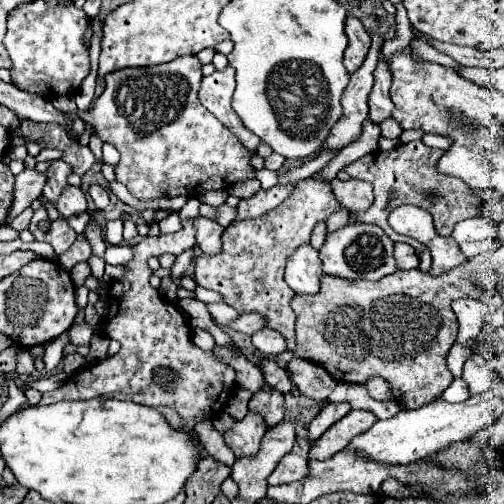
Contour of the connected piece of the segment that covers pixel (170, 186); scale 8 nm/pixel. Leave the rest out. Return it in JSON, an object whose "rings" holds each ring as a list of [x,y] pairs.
{"rings":[[[177,57],[169,63],[163,63],[163,65],[153,65],[153,67],[131,67],[131,69],[119,69],[119,71],[113,71],[105,77],[105,93],[101,97],[97,97],[91,105],[91,109],[79,113],[79,117],[87,123],[91,123],[97,131],[97,135],[115,145],[117,151],[121,153],[121,161],[115,165],[115,179],[119,183],[123,183],[129,193],[137,199],[163,199],[163,197],[175,197],[183,191],[187,191],[189,187],[189,197],[199,197],[201,193],[205,191],[217,191],[217,189],[227,189],[231,185],[235,185],[237,181],[245,181],[245,179],[255,179],[255,167],[251,165],[251,159],[253,159],[253,151],[249,151],[247,147],[241,147],[241,141],[235,139],[235,135],[219,123],[219,119],[215,115],[209,115],[209,111],[205,111],[205,107],[199,103],[199,87],[201,87],[201,63],[197,57]]]}

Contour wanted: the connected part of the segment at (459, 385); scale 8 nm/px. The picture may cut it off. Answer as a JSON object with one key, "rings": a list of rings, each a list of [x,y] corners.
{"rings":[[[455,379],[451,383],[451,387],[441,393],[437,399],[439,401],[449,401],[449,403],[459,403],[459,401],[465,401],[469,397],[469,391],[467,391],[467,383],[463,379]]]}

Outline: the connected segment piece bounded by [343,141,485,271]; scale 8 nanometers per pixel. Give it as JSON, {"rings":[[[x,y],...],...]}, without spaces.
{"rings":[[[411,141],[407,145],[403,145],[403,143],[397,145],[393,151],[387,151],[387,153],[375,151],[371,155],[365,155],[365,157],[349,163],[343,169],[345,173],[349,173],[355,179],[363,179],[363,181],[373,183],[375,201],[365,213],[357,213],[357,217],[363,219],[363,223],[379,225],[393,241],[403,241],[403,243],[409,243],[411,247],[415,247],[415,251],[417,251],[417,255],[421,259],[421,265],[419,265],[421,271],[429,271],[429,267],[431,267],[429,249],[423,243],[419,243],[417,239],[397,235],[387,225],[389,211],[395,209],[397,205],[421,207],[421,209],[425,209],[425,211],[429,211],[433,215],[433,223],[435,223],[437,235],[447,237],[447,235],[451,235],[453,227],[459,221],[469,219],[469,217],[477,217],[481,213],[483,203],[485,203],[481,197],[477,197],[473,193],[473,189],[469,189],[467,183],[461,183],[461,179],[455,179],[455,177],[449,177],[449,175],[441,175],[437,171],[437,161],[441,159],[443,153],[445,153],[443,149],[427,147],[427,145],[423,145],[423,141]]]}

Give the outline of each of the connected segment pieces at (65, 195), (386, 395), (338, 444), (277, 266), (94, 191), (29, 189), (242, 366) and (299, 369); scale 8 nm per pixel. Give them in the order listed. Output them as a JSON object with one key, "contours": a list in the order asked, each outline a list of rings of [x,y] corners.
{"contours":[[[[67,187],[61,193],[59,201],[57,201],[57,211],[61,215],[65,215],[65,217],[85,213],[87,211],[87,197],[85,197],[85,193],[79,187]]],[[[373,377],[365,381],[365,389],[369,391],[369,395],[377,401],[397,401],[397,397],[393,395],[393,389],[389,387],[389,383],[385,383],[385,379],[381,377]]],[[[349,411],[349,415],[345,415],[333,427],[329,427],[329,431],[321,435],[321,439],[317,439],[317,443],[309,449],[309,459],[323,461],[333,457],[349,443],[349,439],[353,439],[361,431],[367,431],[375,421],[377,417],[371,411]]],[[[311,177],[297,183],[295,191],[267,215],[227,227],[219,255],[201,255],[195,259],[197,285],[221,293],[225,303],[241,313],[257,311],[265,315],[269,327],[281,331],[287,339],[287,347],[295,349],[295,311],[291,309],[295,293],[283,281],[285,263],[301,243],[309,243],[313,227],[319,221],[327,221],[337,211],[341,211],[341,205],[329,183],[319,183]]],[[[91,185],[89,187],[89,195],[93,199],[93,203],[97,205],[97,209],[105,209],[109,205],[109,191],[101,185]]],[[[25,169],[23,173],[15,175],[15,201],[7,219],[11,221],[25,207],[29,207],[39,197],[41,187],[45,187],[45,173],[39,173],[37,169]]],[[[215,347],[213,349],[227,365],[231,365],[233,369],[235,369],[235,373],[237,373],[237,379],[235,379],[235,383],[239,385],[239,387],[243,387],[243,389],[247,389],[247,391],[251,391],[251,393],[257,393],[259,389],[261,389],[261,385],[265,385],[265,381],[263,381],[263,373],[259,371],[259,367],[257,365],[253,365],[251,361],[247,361],[241,353],[233,353],[231,349],[227,349],[227,347]]],[[[291,359],[287,363],[287,371],[299,393],[315,401],[327,399],[337,387],[337,381],[321,365],[305,359]]]]}

